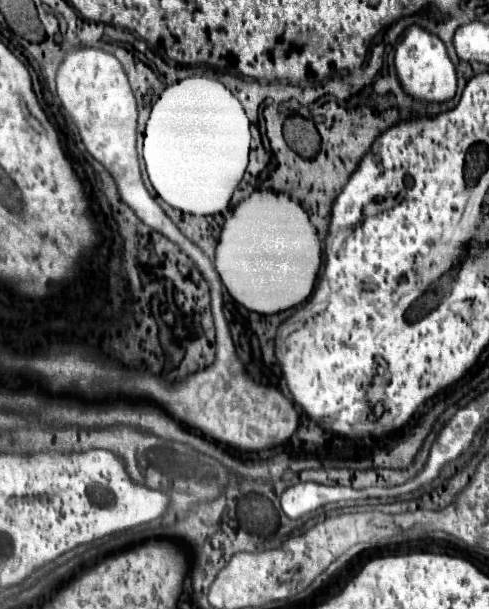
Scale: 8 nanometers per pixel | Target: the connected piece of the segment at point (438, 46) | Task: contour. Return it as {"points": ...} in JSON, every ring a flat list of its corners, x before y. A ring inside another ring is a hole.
{"points":[[412,24,404,32,402,40,396,44,394,64,396,64,396,72,404,90,414,98,430,100,430,102,444,102,456,94,456,68,448,56,444,42,418,24]]}

